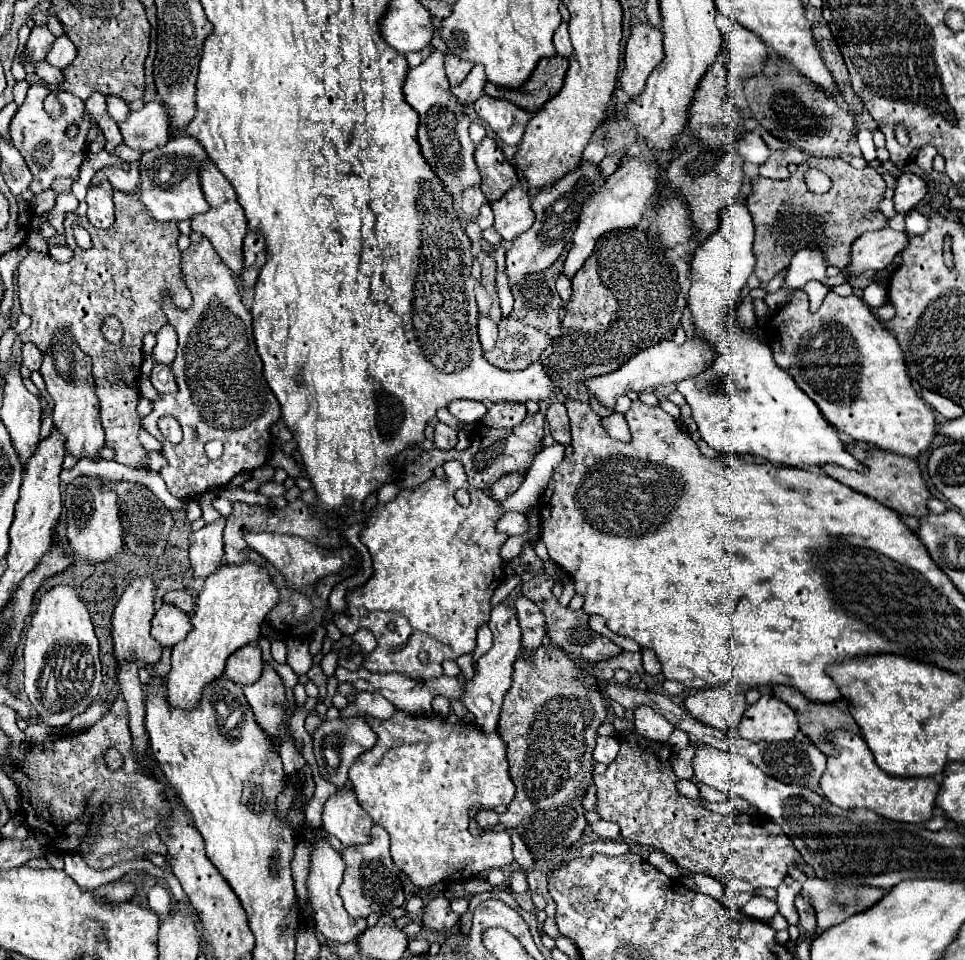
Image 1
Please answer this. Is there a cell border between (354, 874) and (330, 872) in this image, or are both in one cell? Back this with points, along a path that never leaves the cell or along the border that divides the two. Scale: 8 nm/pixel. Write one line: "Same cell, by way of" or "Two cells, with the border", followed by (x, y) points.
Two cells, with the border (340, 852), (342, 860), (345, 862), (345, 870), (338, 894), (342, 899), (346, 912), (352, 918), (366, 918)

